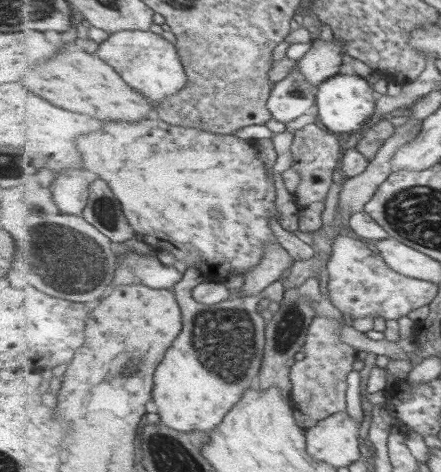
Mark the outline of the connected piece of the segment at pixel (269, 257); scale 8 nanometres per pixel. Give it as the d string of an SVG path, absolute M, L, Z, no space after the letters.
M269 243L265 249L267 251L261 264L245 275L243 289L247 297L263 292L269 284L280 280L283 272L295 264L291 253L281 243Z

